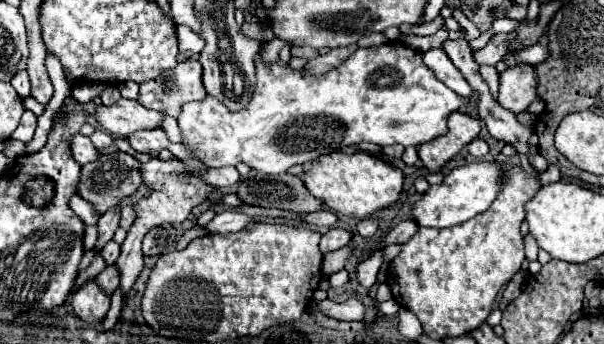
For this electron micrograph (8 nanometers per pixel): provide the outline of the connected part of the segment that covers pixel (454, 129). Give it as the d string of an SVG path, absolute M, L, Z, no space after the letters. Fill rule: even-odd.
M461 111L449 115L449 129L445 135L417 147L419 159L429 171L439 171L453 155L457 155L467 143L471 143L481 131L481 123Z

